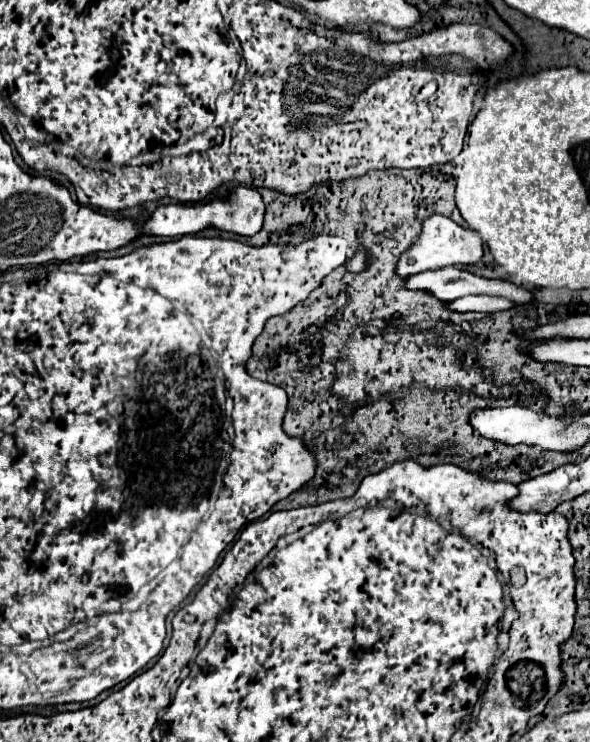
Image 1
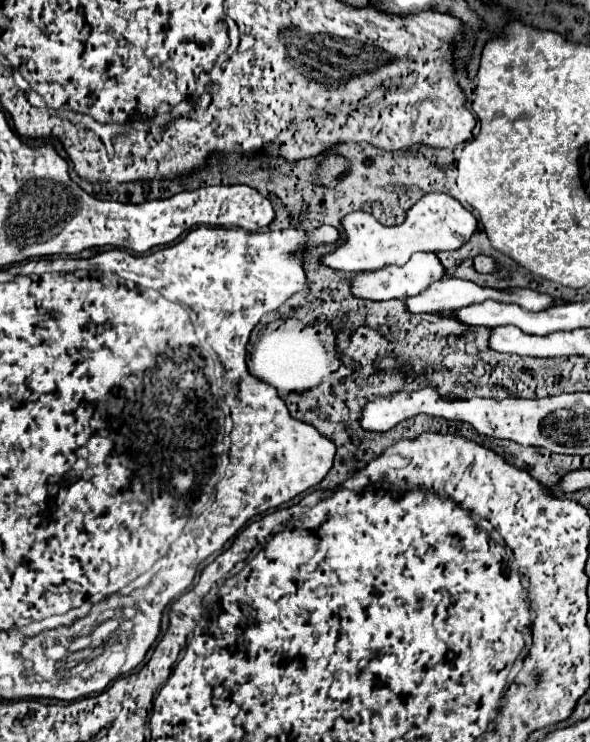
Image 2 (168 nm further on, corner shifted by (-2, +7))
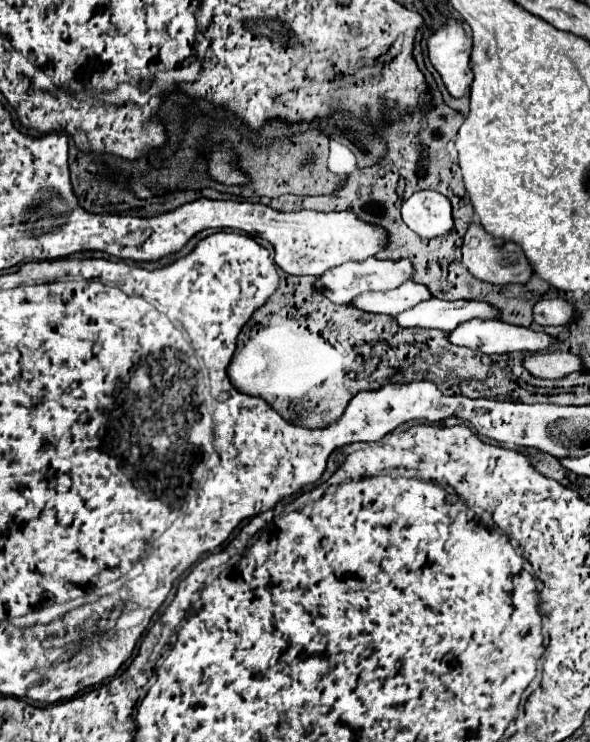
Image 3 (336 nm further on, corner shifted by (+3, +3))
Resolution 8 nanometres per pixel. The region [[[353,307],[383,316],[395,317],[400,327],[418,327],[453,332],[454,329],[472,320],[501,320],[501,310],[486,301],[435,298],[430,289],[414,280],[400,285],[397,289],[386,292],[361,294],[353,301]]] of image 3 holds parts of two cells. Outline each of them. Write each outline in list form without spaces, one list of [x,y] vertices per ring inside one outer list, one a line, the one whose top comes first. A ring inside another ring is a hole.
[[[412,280],[391,291],[361,294],[357,300],[353,301],[353,307],[367,313],[397,319],[405,311],[410,311],[416,305],[422,304],[423,301],[430,301],[434,298],[433,293],[426,288],[426,285],[415,283]]]
[[[434,298],[405,311],[396,320],[400,327],[453,332],[468,321],[501,320],[501,310],[486,301]]]

